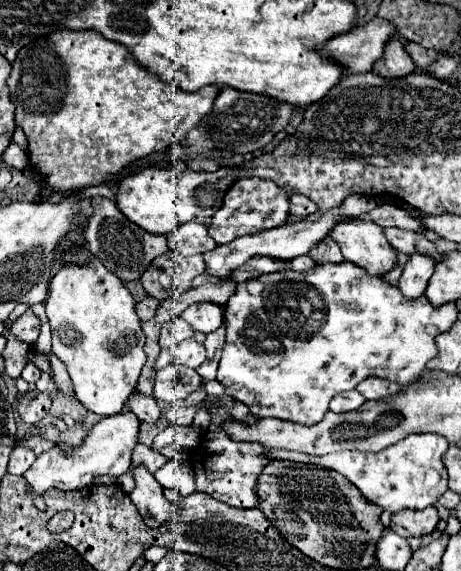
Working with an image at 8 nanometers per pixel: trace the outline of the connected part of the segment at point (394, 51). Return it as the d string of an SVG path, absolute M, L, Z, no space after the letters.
M392 37L386 43L384 55L382 55L382 59L378 59L374 63L372 73L378 73L384 79L400 79L400 77L406 77L406 75L414 73L412 59L404 51L404 47L402 47L398 37Z

